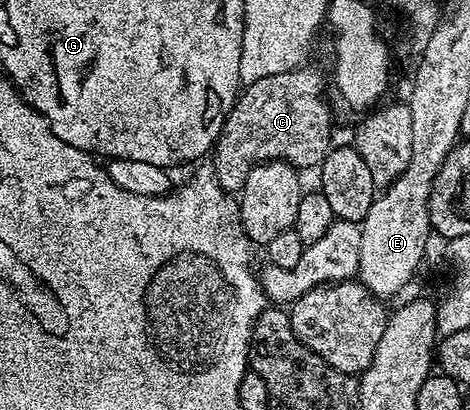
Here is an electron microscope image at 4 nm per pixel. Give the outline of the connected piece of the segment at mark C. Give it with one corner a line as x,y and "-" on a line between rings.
306,67
260,78
260,82
241,89
212,149
213,170
227,192
234,194
242,189
248,174
258,164
282,160
299,170
317,169
330,153
330,104
322,97
326,84
316,69

